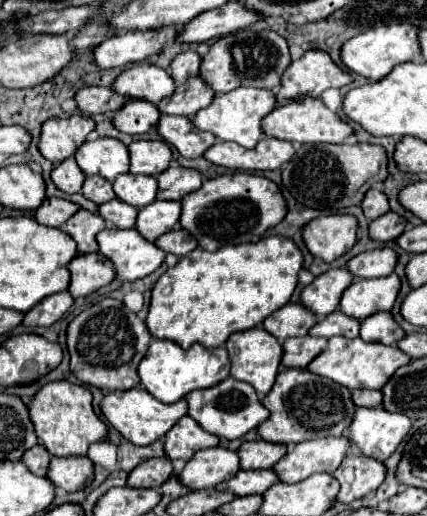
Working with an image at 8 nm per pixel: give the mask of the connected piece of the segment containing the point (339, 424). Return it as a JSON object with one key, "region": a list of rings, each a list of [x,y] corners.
{"region":[[[281,369],[271,393],[267,393],[261,403],[269,409],[269,419],[257,427],[257,433],[281,445],[301,443],[319,437],[341,437],[351,425],[355,405],[351,401],[351,391],[343,385],[335,385],[325,377],[313,375],[307,369]]]}

